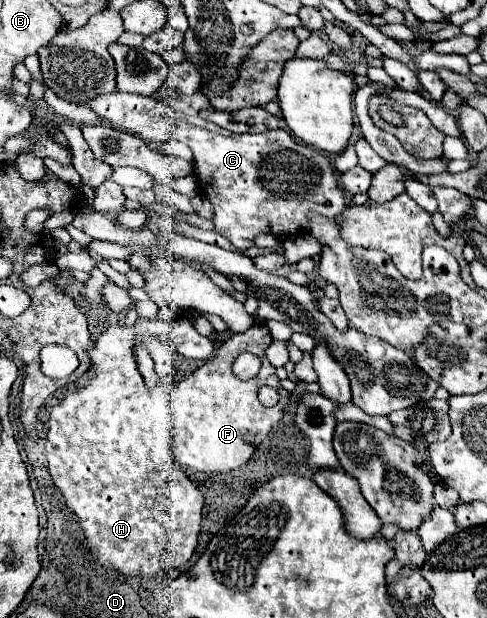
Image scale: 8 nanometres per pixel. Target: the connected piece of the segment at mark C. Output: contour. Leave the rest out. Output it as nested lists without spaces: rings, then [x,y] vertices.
[[[106,93],[98,95],[84,103],[90,107],[98,117],[112,123],[116,129],[124,129],[130,133],[140,135],[146,141],[158,141],[162,143],[166,139],[178,139],[194,151],[194,165],[196,165],[196,177],[200,179],[202,195],[210,199],[214,205],[214,229],[224,235],[236,249],[244,251],[248,247],[254,247],[254,235],[258,233],[272,233],[272,235],[298,235],[300,231],[308,229],[308,213],[316,211],[332,221],[336,221],[338,213],[348,207],[348,199],[342,193],[342,187],[338,183],[338,175],[334,173],[330,161],[326,155],[318,153],[316,149],[310,149],[310,145],[302,145],[296,139],[292,139],[284,129],[276,131],[264,131],[264,133],[232,133],[226,131],[210,121],[204,121],[200,117],[186,117],[174,113],[164,103],[144,97],[144,95],[130,95],[130,93]]]

